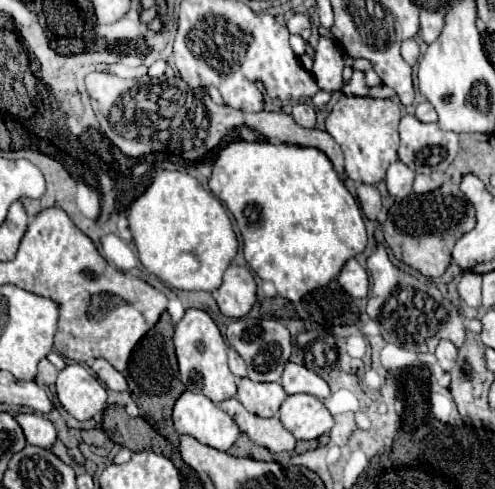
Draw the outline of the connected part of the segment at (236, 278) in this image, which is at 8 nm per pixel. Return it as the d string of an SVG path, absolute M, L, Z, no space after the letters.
M230 265L224 273L220 289L214 293L220 311L226 317L244 317L256 301L256 283L246 267Z

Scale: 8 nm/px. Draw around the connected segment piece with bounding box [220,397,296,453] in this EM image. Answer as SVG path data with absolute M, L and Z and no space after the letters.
M234 397L226 399L224 403L220 403L220 407L238 423L240 431L246 433L254 443L270 449L272 453L292 451L294 449L296 439L294 439L294 435L290 431L284 429L284 425L280 423L280 419L276 419L276 417L262 419L258 415L252 415Z

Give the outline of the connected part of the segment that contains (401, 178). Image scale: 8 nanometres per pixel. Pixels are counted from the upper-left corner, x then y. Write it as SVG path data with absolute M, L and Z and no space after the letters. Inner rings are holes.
M396 161L388 167L386 171L386 187L392 197L404 199L406 195L412 193L412 181L414 181L414 171L410 171L404 163Z

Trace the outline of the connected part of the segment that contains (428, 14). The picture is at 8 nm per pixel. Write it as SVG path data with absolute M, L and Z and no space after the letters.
M420 11L420 33L426 43L434 43L444 29L444 11Z

